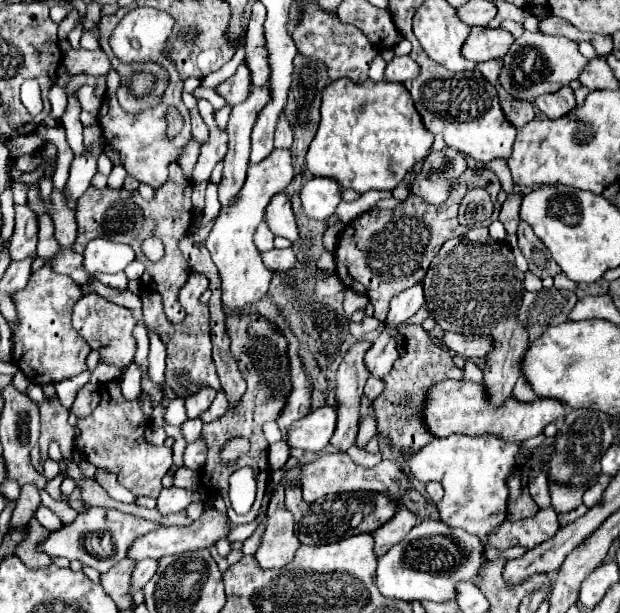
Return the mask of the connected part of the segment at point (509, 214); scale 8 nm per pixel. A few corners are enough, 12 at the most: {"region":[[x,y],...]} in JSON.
{"region":[[508,196],[502,206],[500,222],[508,234],[516,234],[520,202]]}

